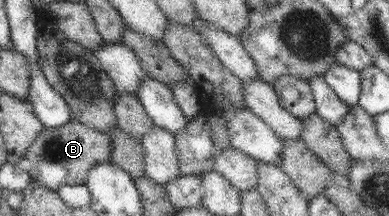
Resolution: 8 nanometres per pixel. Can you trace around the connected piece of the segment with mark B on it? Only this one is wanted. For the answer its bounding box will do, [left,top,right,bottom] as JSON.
[24,119,113,192]

